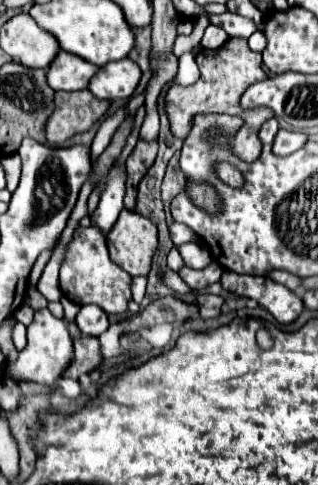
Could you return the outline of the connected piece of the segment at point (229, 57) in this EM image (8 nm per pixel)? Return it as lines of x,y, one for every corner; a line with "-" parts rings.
230,38
218,50
200,50
196,54
196,64
200,68
200,80
190,86
172,86
166,94
166,112
170,118
172,134
184,140
192,128
196,114
230,114
230,116
244,118
244,128
248,136
258,138
258,130
262,122
270,120
274,112
272,110
244,110
240,106
240,96
250,84
266,78
266,72
262,68
262,56
248,48
246,38

